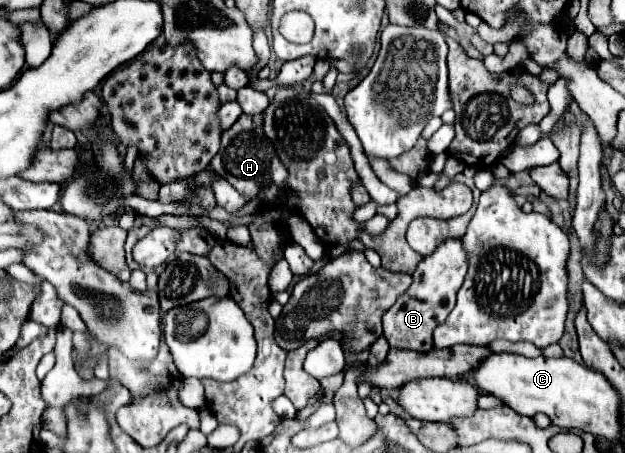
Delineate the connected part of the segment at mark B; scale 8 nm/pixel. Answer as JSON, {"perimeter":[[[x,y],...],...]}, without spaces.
{"perimeter":[[[463,238],[445,240],[431,256],[425,256],[413,272],[413,284],[397,298],[397,302],[383,316],[383,336],[389,346],[427,352],[433,348],[433,330],[443,324],[455,306],[455,294],[463,284],[467,272],[467,252],[463,250]]]}

